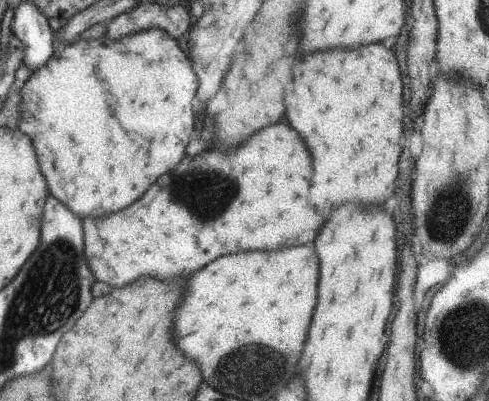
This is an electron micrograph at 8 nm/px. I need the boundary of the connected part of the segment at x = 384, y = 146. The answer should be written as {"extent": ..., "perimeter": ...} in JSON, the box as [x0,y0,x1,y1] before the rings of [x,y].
{"extent":[284,43,402,213],"perimeter":[[[370,43],[356,49],[330,49],[306,55],[292,65],[292,79],[284,87],[284,117],[288,125],[302,137],[312,157],[312,185],[310,205],[324,213],[332,207],[350,201],[354,205],[380,205],[392,195],[396,179],[396,161],[400,155],[402,135],[402,81],[394,53],[382,43]]]}

